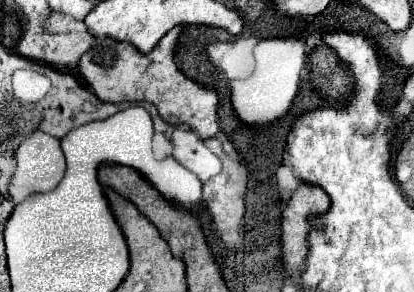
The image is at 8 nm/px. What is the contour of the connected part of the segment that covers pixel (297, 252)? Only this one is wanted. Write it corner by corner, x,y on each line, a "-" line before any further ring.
299,184
283,214
283,266
287,272
301,268
307,258
307,232
309,214
325,214
329,208
329,196
319,186

